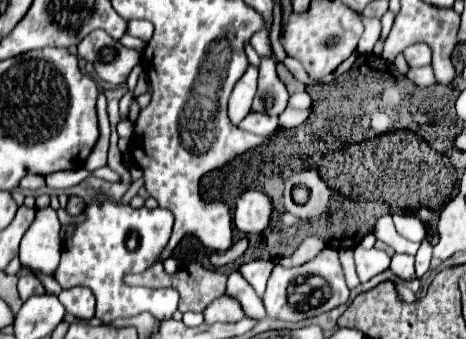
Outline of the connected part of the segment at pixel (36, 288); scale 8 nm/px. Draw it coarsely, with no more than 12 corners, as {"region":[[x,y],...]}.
{"region":[[33,274],[21,276],[17,288],[21,300],[43,294],[41,284]]}

